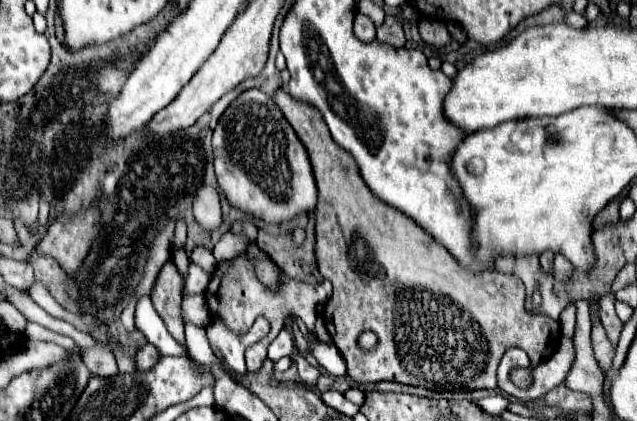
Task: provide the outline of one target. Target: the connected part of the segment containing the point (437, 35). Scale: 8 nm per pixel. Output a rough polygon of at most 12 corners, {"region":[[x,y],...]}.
{"region":[[418,22],[424,42],[442,48],[452,42],[440,22]]}

